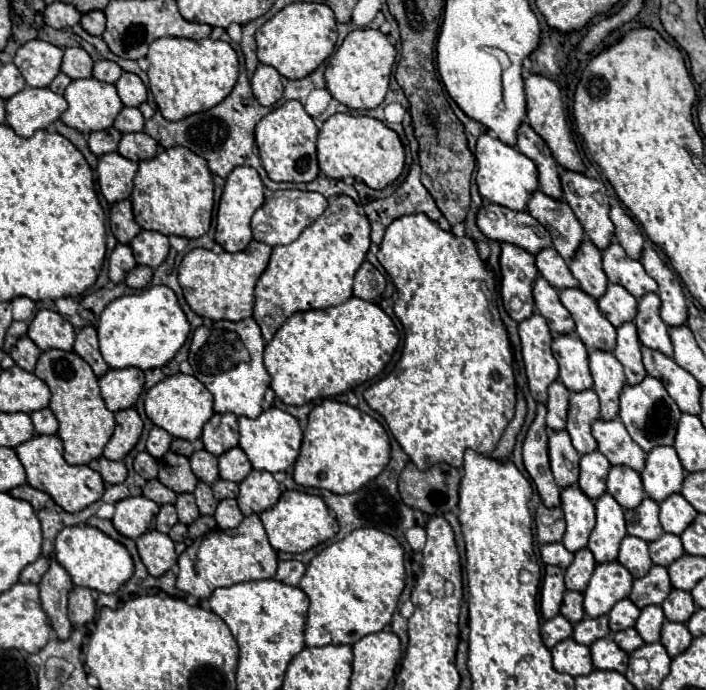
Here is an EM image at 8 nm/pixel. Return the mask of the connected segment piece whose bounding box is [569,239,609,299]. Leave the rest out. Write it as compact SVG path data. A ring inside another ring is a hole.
M589 239L581 243L575 259L569 263L569 269L579 281L581 291L585 291L587 295L599 299L605 293L609 281L605 277L605 271L601 269L601 251Z

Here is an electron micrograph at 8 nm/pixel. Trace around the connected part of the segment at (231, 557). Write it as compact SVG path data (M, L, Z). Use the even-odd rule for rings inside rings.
M259 515L245 517L241 524L228 531L211 531L203 537L197 559L195 559L195 571L205 585L201 593L191 593L197 599L207 599L213 589L217 587L229 587L233 583L241 581L253 581L253 579L271 579L277 571L277 553L273 551L267 533L261 525Z

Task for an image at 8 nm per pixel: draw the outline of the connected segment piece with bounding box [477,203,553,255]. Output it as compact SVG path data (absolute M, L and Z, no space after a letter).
M489 203L479 209L477 225L487 239L517 245L531 255L537 255L553 245L549 231L527 211L511 211L507 207Z

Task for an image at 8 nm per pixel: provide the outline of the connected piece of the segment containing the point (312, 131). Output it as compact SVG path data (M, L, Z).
M285 101L281 107L267 113L255 127L255 143L261 163L273 181L309 183L319 175L317 165L317 125L299 101Z

